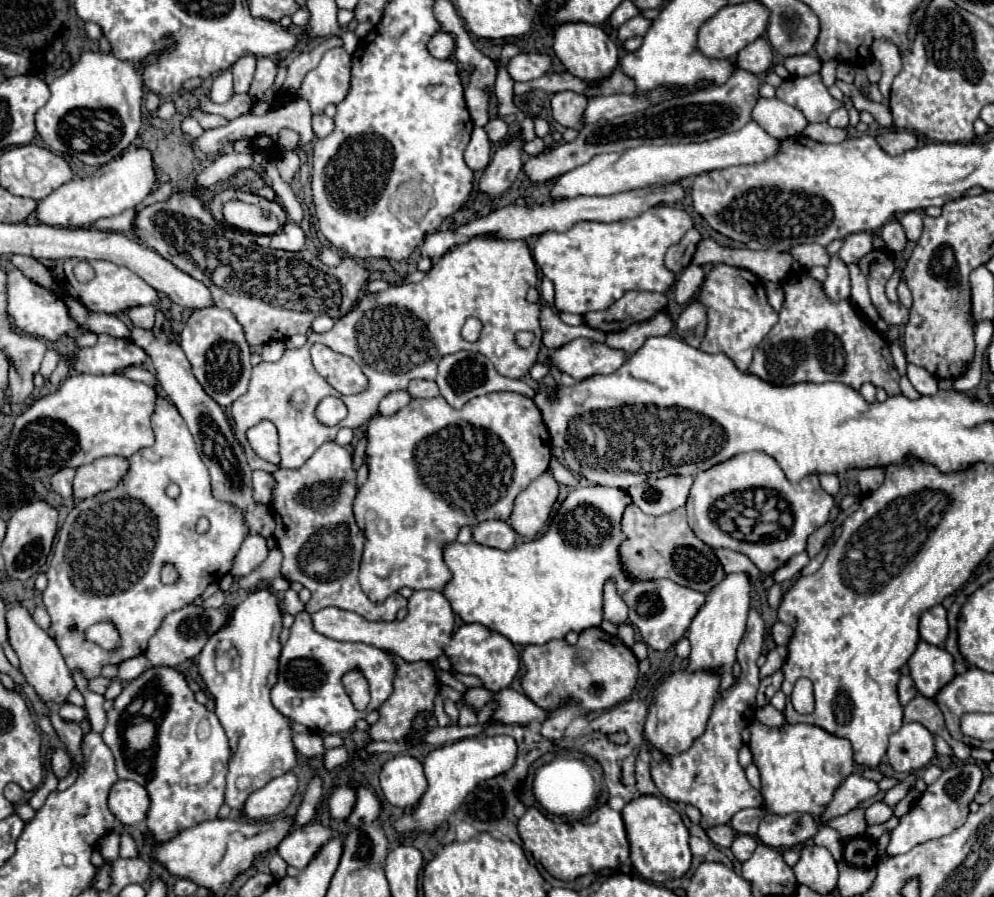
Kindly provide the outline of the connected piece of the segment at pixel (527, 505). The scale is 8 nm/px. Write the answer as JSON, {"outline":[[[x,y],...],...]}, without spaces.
{"outline":[[[544,472],[514,502],[510,526],[524,538],[534,538],[548,522],[552,506],[558,498],[558,482],[552,474]]]}

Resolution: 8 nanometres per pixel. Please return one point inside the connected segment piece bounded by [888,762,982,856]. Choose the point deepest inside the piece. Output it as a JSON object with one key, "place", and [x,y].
{"place":[943,807]}

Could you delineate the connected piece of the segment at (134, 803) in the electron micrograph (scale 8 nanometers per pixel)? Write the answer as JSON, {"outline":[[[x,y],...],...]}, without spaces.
{"outline":[[[118,780],[110,790],[108,806],[122,824],[138,824],[146,818],[150,796],[138,782]]]}

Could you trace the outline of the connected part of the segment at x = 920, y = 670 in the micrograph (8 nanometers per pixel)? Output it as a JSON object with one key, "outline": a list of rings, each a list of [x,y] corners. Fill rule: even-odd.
{"outline":[[[924,640],[918,642],[916,652],[908,660],[908,668],[918,692],[926,698],[934,698],[956,676],[952,656],[944,648],[926,644]]]}

